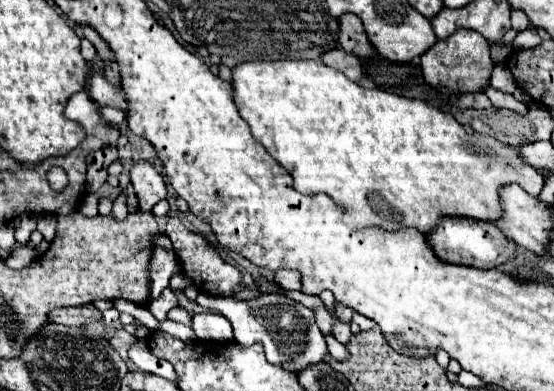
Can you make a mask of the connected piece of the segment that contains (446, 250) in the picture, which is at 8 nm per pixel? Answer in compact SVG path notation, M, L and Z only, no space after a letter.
M442 218L438 226L426 234L432 250L444 262L464 264L474 268L496 268L516 256L516 244L502 234L494 222L476 222L464 218Z

